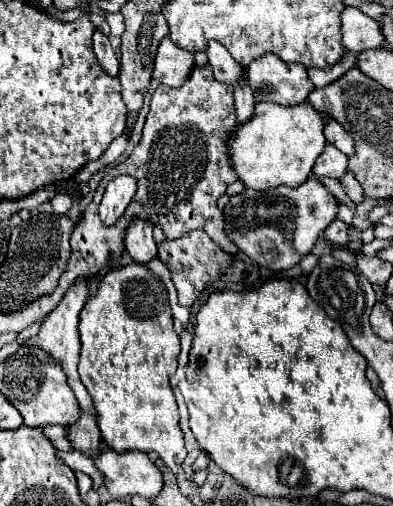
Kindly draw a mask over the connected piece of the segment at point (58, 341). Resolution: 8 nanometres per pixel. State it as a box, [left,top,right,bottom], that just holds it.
[27,281,95,415]

